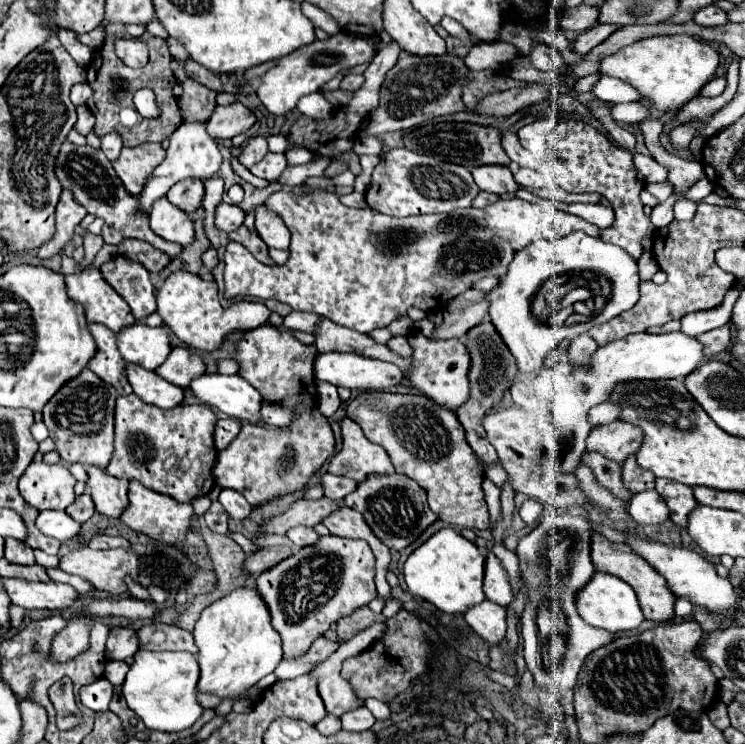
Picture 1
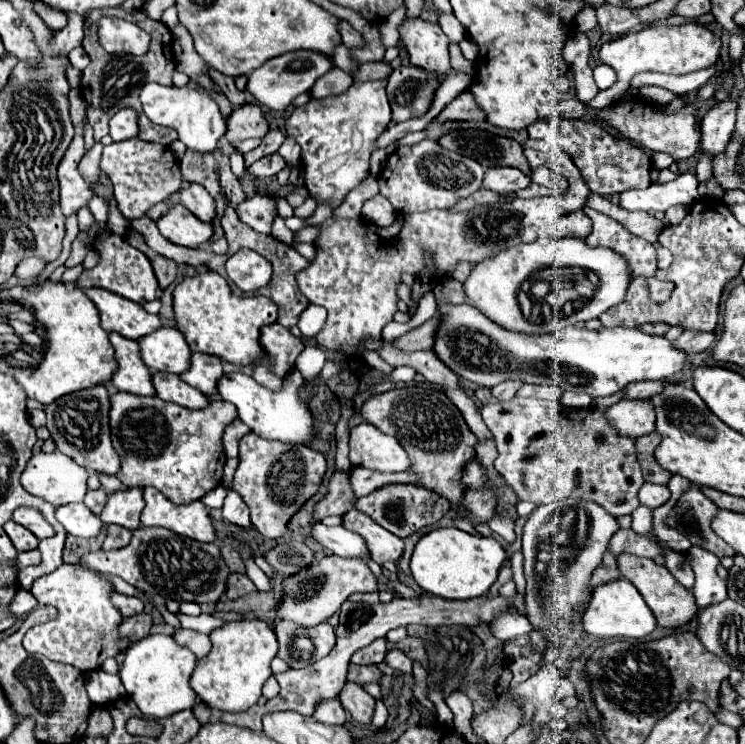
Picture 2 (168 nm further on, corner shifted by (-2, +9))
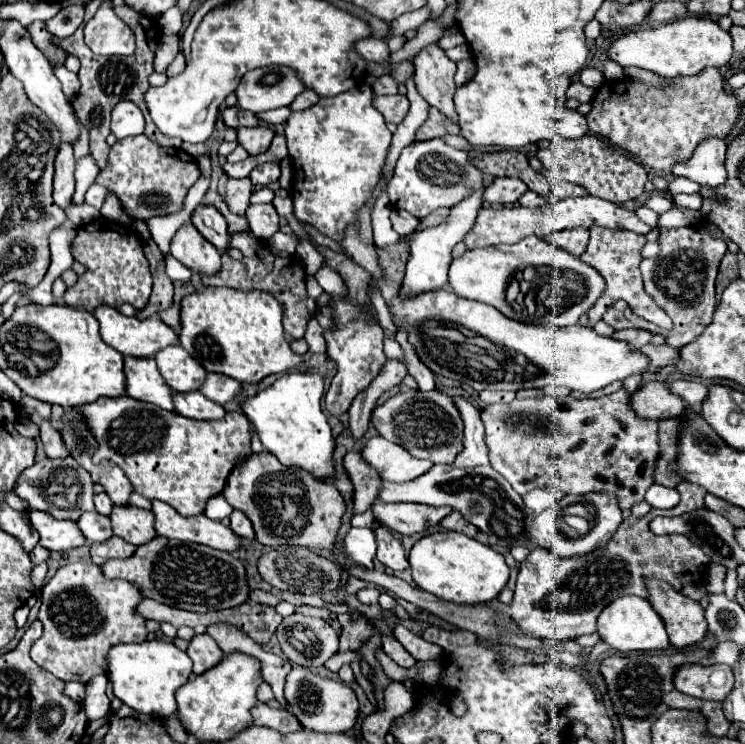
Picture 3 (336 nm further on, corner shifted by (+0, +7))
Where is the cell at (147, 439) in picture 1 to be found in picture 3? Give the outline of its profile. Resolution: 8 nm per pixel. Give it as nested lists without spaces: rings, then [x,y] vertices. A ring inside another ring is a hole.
[[[132,397],[120,399],[100,399],[100,403],[88,403],[82,409],[84,421],[98,441],[98,449],[94,453],[94,463],[112,461],[116,463],[126,477],[130,479],[136,493],[154,501],[164,501],[174,507],[182,517],[200,515],[206,509],[208,499],[222,493],[230,471],[244,459],[252,455],[250,449],[250,423],[242,413],[228,413],[224,419],[216,423],[204,423],[196,419],[184,419],[178,413],[164,411],[150,403],[140,403]]]

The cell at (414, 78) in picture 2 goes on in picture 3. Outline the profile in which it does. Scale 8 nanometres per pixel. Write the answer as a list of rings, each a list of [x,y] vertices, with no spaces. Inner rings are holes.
[[[386,95],[374,97],[372,105],[384,115],[386,123],[400,123],[408,113],[408,99],[404,95]]]

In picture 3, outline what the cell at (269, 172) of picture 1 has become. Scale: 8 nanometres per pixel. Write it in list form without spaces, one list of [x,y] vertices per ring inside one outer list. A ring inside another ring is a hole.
[[[264,163],[262,167],[256,167],[250,173],[252,185],[268,185],[278,181],[278,177],[280,177],[280,167],[276,163]]]

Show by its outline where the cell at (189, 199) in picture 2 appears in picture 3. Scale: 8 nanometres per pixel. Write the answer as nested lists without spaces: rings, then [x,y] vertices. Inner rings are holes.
[[[198,207],[192,213],[192,225],[220,253],[228,251],[228,247],[230,247],[230,233],[228,233],[226,219],[220,215],[220,211],[216,211],[214,207]]]

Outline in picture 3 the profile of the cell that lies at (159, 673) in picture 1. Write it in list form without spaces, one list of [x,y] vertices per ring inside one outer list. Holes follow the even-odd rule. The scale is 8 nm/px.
[[[144,641],[144,643],[118,643],[108,651],[108,679],[112,693],[138,713],[166,717],[176,711],[174,693],[182,687],[192,673],[192,659],[170,641]]]

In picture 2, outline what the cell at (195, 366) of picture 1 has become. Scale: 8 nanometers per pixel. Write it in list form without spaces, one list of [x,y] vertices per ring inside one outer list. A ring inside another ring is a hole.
[[[192,353],[190,367],[180,375],[180,379],[200,389],[204,395],[212,395],[216,391],[216,381],[222,373],[224,371],[218,357],[208,353]]]

